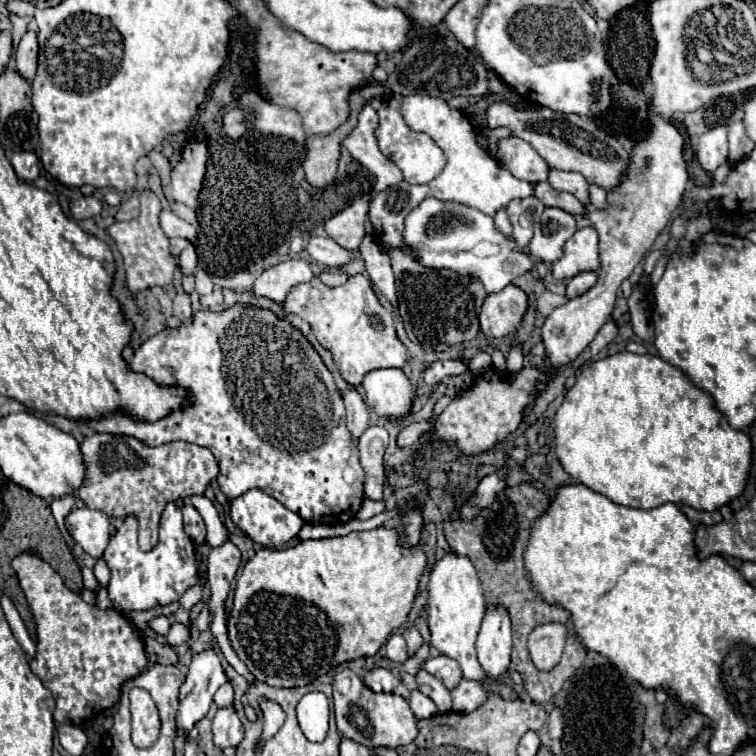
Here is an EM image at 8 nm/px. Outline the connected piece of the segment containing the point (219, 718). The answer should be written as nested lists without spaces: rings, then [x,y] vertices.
[[[233,707],[219,709],[213,719],[213,741],[217,747],[237,747],[243,739],[243,725]]]

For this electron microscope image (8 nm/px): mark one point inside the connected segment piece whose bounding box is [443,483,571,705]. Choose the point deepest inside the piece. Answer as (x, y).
(495, 540)

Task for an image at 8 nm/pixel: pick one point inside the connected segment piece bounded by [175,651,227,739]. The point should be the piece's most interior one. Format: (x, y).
(206, 675)

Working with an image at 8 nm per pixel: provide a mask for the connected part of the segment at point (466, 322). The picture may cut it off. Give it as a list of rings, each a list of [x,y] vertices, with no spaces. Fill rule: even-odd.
[[[391,251],[391,263],[397,283],[399,315],[413,343],[425,351],[445,351],[451,345],[475,339],[479,333],[479,303],[483,305],[487,297],[481,281],[451,269],[425,269],[403,251]]]

